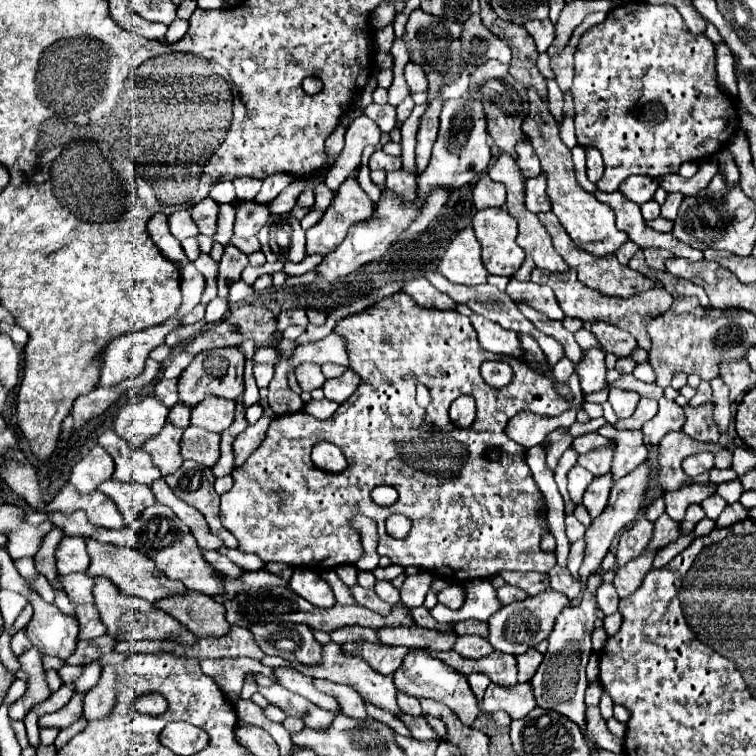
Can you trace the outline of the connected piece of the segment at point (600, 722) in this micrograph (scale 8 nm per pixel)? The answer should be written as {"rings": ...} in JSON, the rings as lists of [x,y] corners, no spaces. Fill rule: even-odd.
{"rings":[[[586,706],[586,736],[598,746],[614,753],[623,752],[623,740],[615,737],[607,728],[606,720],[600,718],[598,706]]]}

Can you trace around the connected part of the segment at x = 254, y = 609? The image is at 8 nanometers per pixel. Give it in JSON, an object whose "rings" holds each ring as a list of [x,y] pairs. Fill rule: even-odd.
{"rings":[[[262,588],[262,590],[244,590],[238,592],[236,598],[226,600],[224,602],[226,608],[226,620],[230,626],[242,626],[248,628],[250,624],[268,624],[268,622],[300,622],[306,624],[314,630],[322,630],[322,632],[332,632],[336,628],[342,628],[346,624],[360,624],[360,626],[370,626],[370,628],[382,628],[382,626],[406,626],[412,624],[412,620],[408,618],[406,610],[394,610],[390,616],[382,618],[380,614],[362,608],[362,606],[340,606],[334,604],[334,608],[314,608],[312,604],[308,604],[306,600],[302,600],[298,594],[294,594],[288,588]]]}

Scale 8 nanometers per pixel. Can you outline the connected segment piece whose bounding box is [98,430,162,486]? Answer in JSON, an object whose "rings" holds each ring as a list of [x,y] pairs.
{"rings":[[[106,430],[102,436],[98,436],[98,444],[114,458],[116,470],[112,478],[120,482],[140,482],[150,486],[162,476],[146,452],[130,448],[114,430]]]}

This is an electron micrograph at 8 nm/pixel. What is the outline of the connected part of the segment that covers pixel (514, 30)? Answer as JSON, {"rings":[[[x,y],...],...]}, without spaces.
{"rings":[[[482,2],[480,4],[480,18],[482,24],[496,34],[500,40],[504,40],[510,50],[512,50],[512,74],[518,82],[522,84],[546,84],[546,78],[536,70],[536,58],[538,58],[538,50],[534,48],[534,40],[532,36],[522,28],[522,26],[514,26],[506,20],[502,20],[492,8],[490,4]]]}

